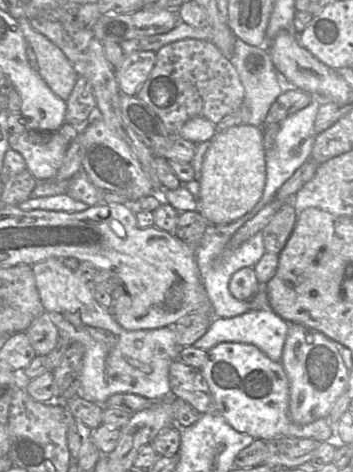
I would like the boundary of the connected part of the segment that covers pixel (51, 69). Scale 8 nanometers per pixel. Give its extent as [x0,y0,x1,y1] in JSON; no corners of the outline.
[18,17,78,102]

